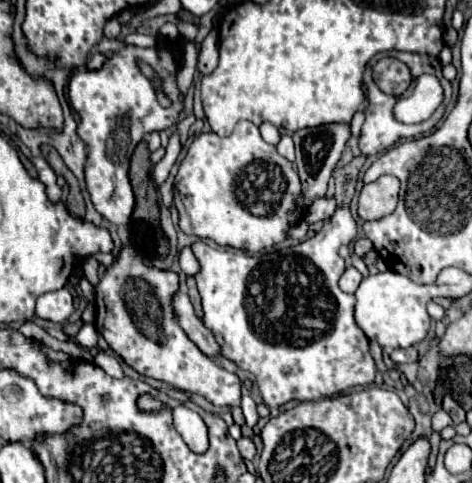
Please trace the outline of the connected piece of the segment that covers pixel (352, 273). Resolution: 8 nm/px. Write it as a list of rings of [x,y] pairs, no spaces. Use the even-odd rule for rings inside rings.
[[[347,267],[345,273],[343,273],[343,277],[341,277],[341,281],[339,281],[339,285],[341,285],[341,289],[345,293],[355,293],[357,287],[359,287],[359,283],[361,283],[361,279],[363,277],[361,277],[361,273],[355,267]]]

